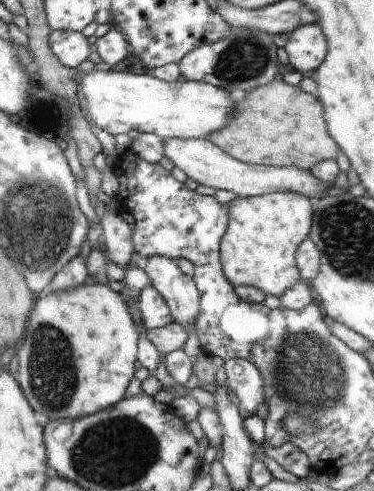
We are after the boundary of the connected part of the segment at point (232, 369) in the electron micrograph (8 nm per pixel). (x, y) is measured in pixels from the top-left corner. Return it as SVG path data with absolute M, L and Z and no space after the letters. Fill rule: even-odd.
M245 358L227 359L223 368L227 375L227 386L239 400L239 412L245 419L256 414L259 404L264 402L263 378L252 362Z

